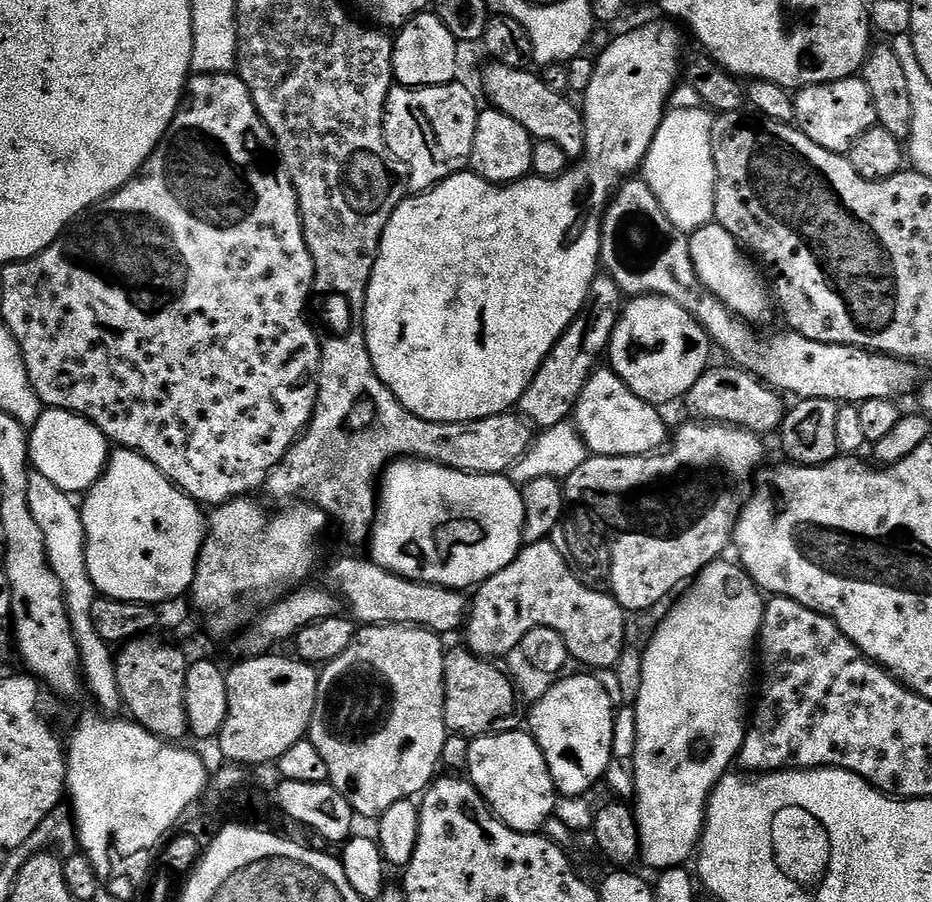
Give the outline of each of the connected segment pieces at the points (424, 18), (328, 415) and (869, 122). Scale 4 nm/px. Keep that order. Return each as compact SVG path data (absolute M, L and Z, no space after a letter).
M425 10L413 16L395 33L392 46L392 75L401 88L429 88L451 84L460 68L460 48L456 36L443 24L435 11Z
M354 318L349 324L338 324L338 330L326 330L321 343L319 381L320 397L316 399L316 412L312 421L305 428L304 435L282 458L282 462L278 462L274 470L270 470L263 491L268 492L272 500L307 502L320 508L344 531L345 538L352 544L360 544L363 540L365 543L372 535L372 523L376 521L378 481L392 461L415 457L418 460L433 460L436 464L444 464L459 472L498 476L516 465L518 458L526 454L534 439L533 425L516 414L491 416L457 424L439 424L418 418L410 410L406 410L372 369L364 321L360 318Z
M859 75L847 76L829 84L811 84L795 93L795 127L803 132L810 142L831 152L851 153L854 142L866 134L866 130L877 127L876 103L870 86Z

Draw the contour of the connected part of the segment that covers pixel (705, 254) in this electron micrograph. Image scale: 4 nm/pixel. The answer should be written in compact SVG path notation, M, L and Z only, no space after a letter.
M713 222L696 229L688 236L688 245L696 273L700 275L704 287L727 304L737 316L749 322L757 322L756 320L766 319L772 308L774 312L774 300L765 273L721 224Z

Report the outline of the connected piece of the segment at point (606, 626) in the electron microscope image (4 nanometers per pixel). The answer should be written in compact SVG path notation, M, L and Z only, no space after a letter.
M551 539L521 548L514 562L485 580L474 595L466 617L466 647L481 658L515 653L522 638L535 628L558 630L568 643L571 659L581 660L588 670L615 669L624 656L624 643L628 640L624 607L607 591L599 592L584 585L576 576L569 557L560 553Z

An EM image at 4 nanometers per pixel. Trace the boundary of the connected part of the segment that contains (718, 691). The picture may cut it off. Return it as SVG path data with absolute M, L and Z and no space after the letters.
M728 558L715 560L700 571L700 575L695 577L692 589L673 606L668 612L668 617L661 622L656 633L652 636L652 641L648 644L648 649L644 652L644 661L640 664L640 693L636 696L634 707L636 709L636 755L634 757L634 788L639 792L652 792L648 804L640 808L640 813L634 816L634 824L638 829L638 852L650 867L655 870L666 868L678 868L687 865L697 855L700 847L700 837L704 834L704 817L708 815L708 799L712 796L712 791L720 783L723 776L729 775L728 768L733 763L737 763L740 755L740 747L744 745L744 733L746 731L746 712L744 707L748 704L748 687L753 687L752 664L754 668L754 657L758 652L758 641L760 639L760 627L764 617L765 597L761 589L756 587L751 576L744 571L739 563L731 564Z

